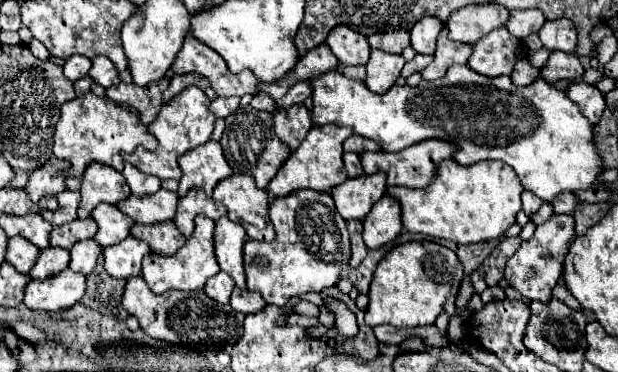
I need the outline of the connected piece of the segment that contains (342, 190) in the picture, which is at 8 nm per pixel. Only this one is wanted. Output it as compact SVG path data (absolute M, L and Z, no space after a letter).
M362 174L358 178L348 178L338 188L332 188L332 198L336 210L344 220L364 220L370 208L384 196L386 176L384 174Z

